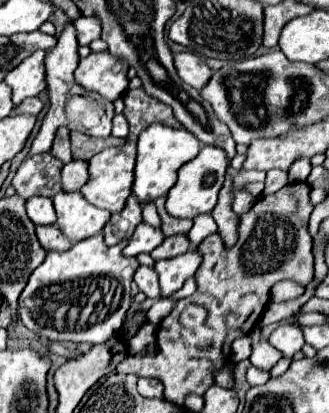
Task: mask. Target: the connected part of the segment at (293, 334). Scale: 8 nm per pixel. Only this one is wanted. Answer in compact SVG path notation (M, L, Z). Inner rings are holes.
M286 324L286 326L278 326L272 334L270 334L270 344L274 348L278 348L286 358L292 358L296 352L302 350L304 346L304 334L302 328L298 324Z

